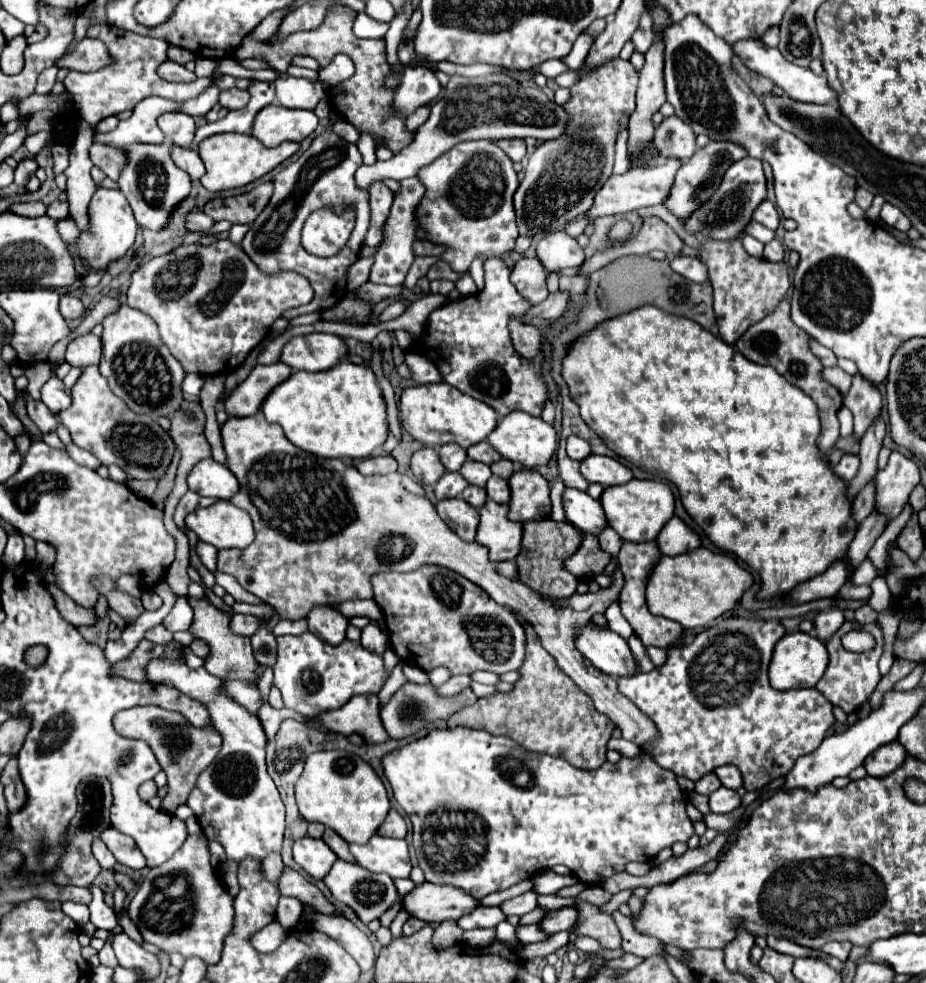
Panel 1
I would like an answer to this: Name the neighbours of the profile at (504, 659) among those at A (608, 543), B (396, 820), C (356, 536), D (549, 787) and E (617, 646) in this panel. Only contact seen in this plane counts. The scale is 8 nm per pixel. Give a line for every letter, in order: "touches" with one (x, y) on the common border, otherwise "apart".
A: apart
B: apart
C: touches (454, 571)
D: apart
E: apart

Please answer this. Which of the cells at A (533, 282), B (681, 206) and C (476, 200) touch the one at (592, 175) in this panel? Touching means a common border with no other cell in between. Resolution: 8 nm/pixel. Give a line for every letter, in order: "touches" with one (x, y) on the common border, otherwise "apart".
A: apart
B: apart
C: touches (514, 209)

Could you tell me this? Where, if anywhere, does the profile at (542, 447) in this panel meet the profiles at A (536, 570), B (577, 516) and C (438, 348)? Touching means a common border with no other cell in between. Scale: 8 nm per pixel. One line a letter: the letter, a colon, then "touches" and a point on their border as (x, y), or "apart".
A: apart
B: apart
C: touches (521, 411)

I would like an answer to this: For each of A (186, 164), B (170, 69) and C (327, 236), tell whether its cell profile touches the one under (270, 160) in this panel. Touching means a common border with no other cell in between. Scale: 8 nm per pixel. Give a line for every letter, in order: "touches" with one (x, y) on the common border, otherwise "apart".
A: touches (203, 163)
B: apart
C: apart

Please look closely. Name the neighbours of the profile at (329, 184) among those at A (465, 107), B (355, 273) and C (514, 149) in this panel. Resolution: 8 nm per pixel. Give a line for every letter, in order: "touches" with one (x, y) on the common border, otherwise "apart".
A: touches (355, 181)
B: touches (345, 274)
C: apart

